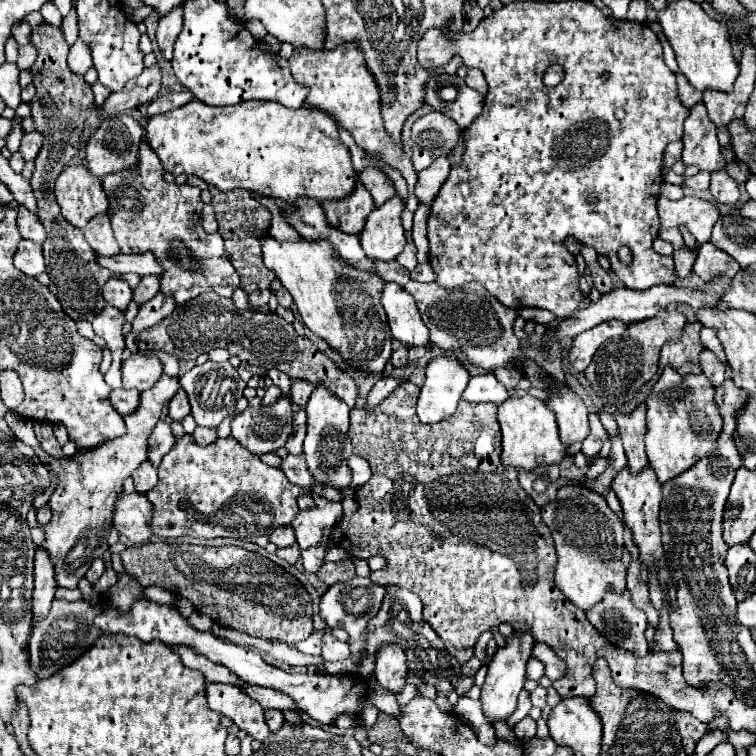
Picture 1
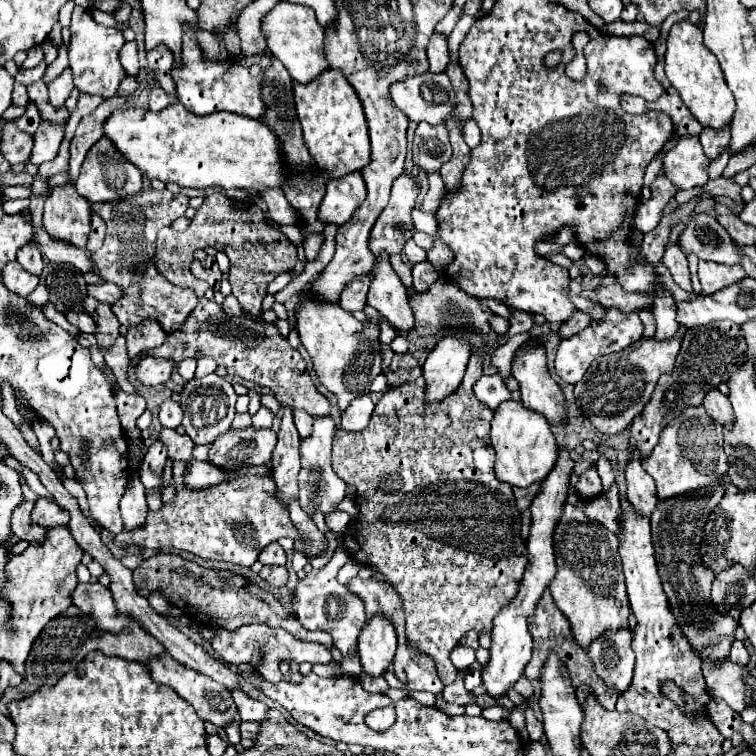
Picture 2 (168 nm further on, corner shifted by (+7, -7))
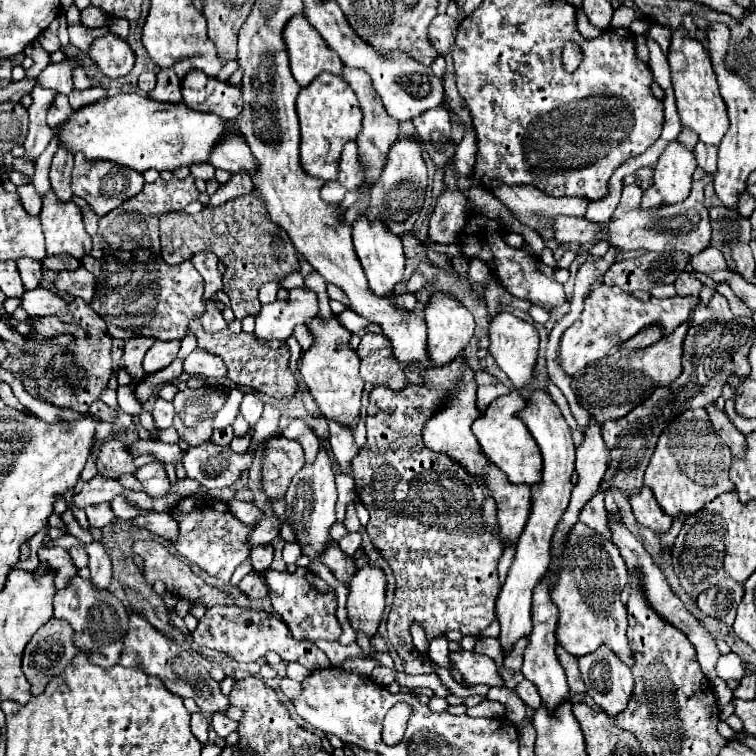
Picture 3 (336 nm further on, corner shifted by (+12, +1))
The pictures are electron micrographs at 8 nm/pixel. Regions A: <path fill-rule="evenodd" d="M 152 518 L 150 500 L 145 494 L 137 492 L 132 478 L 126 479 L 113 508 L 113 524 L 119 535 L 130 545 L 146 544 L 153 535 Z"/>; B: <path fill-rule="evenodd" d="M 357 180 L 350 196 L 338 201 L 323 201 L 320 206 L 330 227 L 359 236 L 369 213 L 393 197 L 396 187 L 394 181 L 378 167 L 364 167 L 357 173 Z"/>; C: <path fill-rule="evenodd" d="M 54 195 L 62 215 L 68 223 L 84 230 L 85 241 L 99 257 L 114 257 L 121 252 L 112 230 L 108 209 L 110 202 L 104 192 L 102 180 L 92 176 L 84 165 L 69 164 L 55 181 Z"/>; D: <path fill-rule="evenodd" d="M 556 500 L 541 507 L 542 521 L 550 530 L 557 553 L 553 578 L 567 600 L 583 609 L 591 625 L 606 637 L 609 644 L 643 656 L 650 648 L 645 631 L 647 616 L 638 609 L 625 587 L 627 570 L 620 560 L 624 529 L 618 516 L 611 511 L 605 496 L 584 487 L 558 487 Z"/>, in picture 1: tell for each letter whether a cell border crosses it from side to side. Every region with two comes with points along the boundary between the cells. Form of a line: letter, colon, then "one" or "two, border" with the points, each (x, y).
A: one
B: two, border (358, 181), (367, 190), (375, 206)
C: two, border (107, 214), (96, 214), (83, 228)
D: two, border (625, 588), (621, 591), (609, 589), (586, 612)

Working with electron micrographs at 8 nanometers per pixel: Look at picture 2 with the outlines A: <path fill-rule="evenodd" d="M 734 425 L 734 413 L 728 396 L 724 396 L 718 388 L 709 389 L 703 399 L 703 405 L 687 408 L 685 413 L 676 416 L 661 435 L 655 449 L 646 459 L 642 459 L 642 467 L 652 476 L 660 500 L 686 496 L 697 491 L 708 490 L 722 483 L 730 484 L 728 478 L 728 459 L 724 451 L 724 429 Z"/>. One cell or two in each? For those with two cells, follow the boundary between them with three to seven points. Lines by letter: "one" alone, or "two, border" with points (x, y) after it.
A: two, border (703, 405), (706, 412), (723, 429)

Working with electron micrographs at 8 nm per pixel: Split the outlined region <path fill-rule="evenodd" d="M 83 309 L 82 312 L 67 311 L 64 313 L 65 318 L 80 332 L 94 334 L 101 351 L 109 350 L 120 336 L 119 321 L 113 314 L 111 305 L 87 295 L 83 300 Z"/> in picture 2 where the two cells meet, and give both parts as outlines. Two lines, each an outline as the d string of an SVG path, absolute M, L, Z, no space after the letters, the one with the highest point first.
M87 295L83 300L83 309L95 320L94 336L97 339L99 349L101 351L109 350L120 336L119 321L113 314L111 305L98 302L92 296Z
M67 311L64 313L65 318L73 324L73 326L77 327L80 332L85 332L86 334L94 334L96 325L93 317L86 314L85 311L82 312L74 312Z

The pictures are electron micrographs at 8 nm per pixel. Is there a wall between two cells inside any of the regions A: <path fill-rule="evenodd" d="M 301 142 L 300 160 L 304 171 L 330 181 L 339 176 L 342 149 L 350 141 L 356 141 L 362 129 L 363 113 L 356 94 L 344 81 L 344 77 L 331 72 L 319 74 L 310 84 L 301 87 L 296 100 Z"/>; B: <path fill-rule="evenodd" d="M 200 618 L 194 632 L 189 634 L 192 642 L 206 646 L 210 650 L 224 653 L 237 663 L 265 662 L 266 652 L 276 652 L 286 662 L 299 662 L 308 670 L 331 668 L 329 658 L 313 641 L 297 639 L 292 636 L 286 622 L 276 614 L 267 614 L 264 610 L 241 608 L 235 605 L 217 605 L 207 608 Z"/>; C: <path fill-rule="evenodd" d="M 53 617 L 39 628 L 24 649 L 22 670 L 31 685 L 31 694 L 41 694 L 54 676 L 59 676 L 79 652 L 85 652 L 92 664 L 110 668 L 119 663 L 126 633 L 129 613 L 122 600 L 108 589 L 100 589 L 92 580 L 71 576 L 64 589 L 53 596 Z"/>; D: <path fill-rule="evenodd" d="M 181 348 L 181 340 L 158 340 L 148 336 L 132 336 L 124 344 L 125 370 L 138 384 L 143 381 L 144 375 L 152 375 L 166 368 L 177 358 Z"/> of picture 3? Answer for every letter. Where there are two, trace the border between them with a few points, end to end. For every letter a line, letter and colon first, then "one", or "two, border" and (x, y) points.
A: one
B: one
C: two, border (53, 617), (64, 619), (70, 624), (74, 630), (73, 642), (79, 651)
D: two, border (156, 339), (142, 358), (142, 369), (145, 373)

